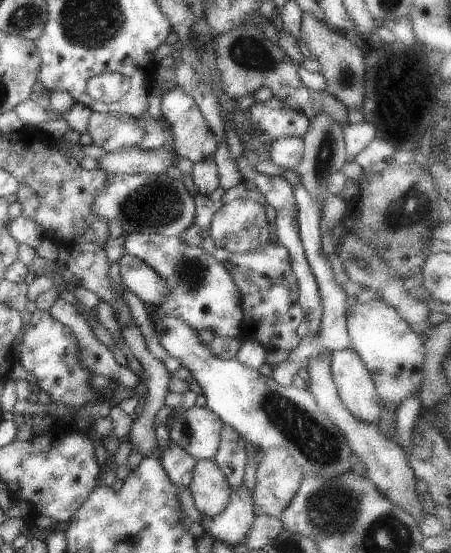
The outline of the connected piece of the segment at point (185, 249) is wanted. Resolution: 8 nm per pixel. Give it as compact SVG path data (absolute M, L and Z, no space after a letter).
M131 233L125 235L125 253L134 257L139 257L140 261L145 261L160 277L163 277L169 285L169 290L165 295L163 303L154 307L159 315L169 315L181 321L185 321L187 326L200 332L202 329L211 330L215 336L225 338L238 338L243 328L244 316L241 308L241 293L233 281L233 277L227 272L226 266L215 259L215 255L205 253L198 246L191 246L184 243L179 236L165 237L161 234L141 235L141 233Z

